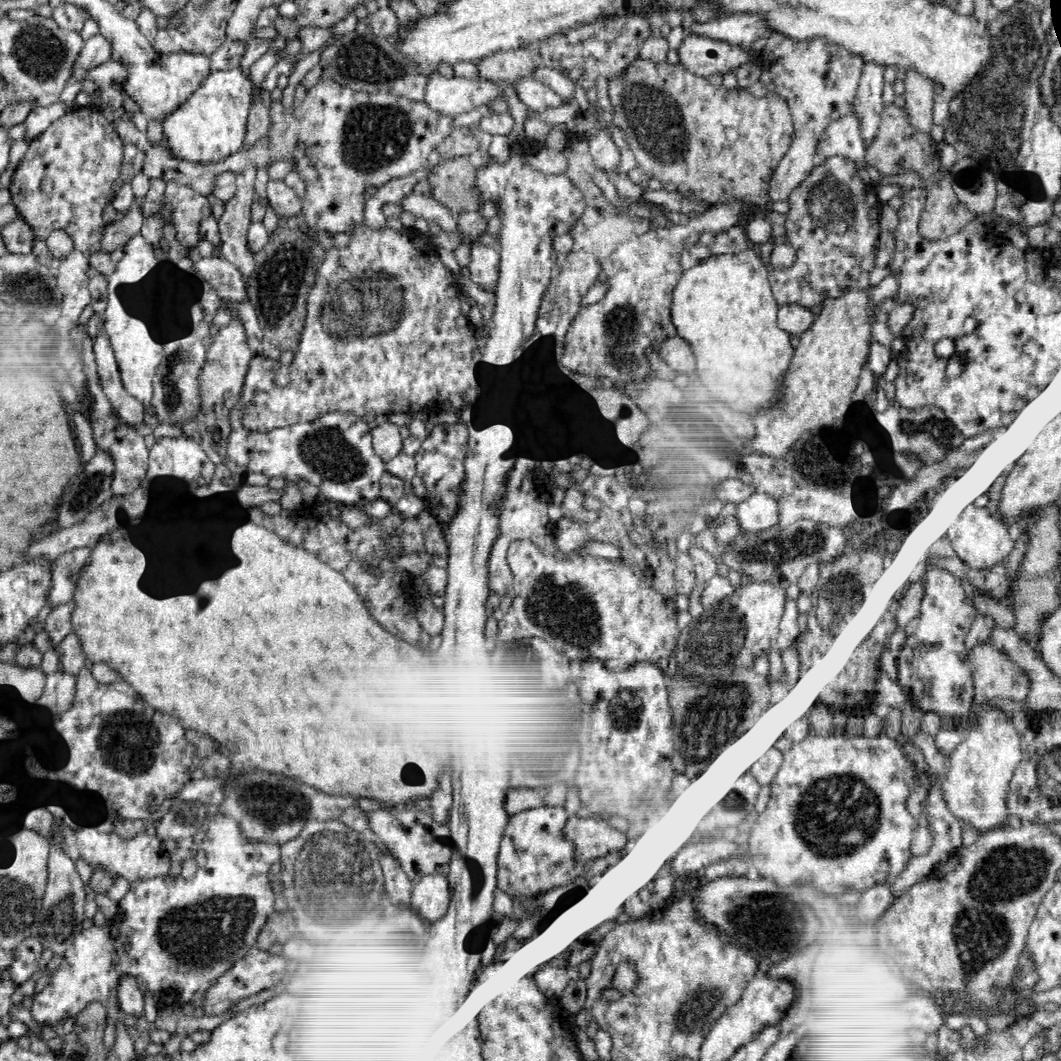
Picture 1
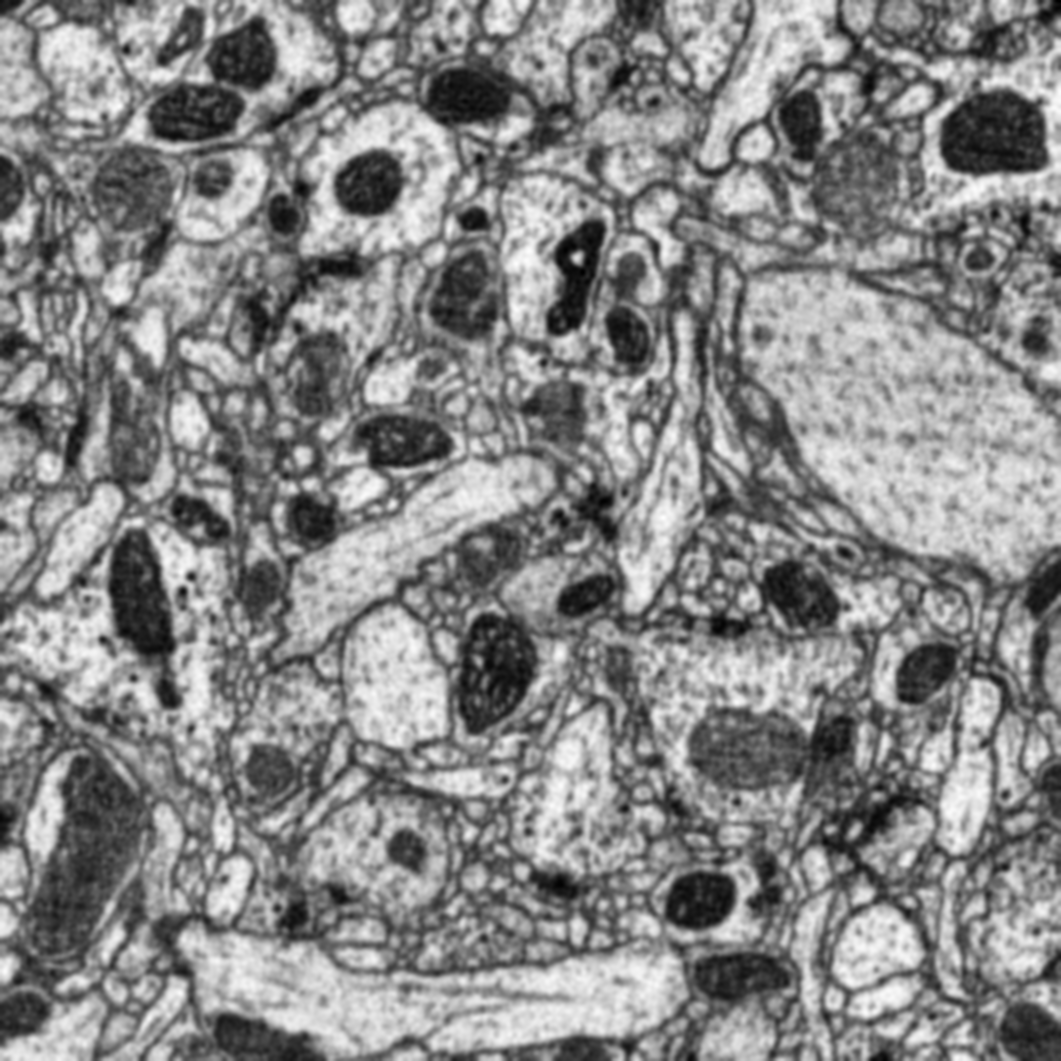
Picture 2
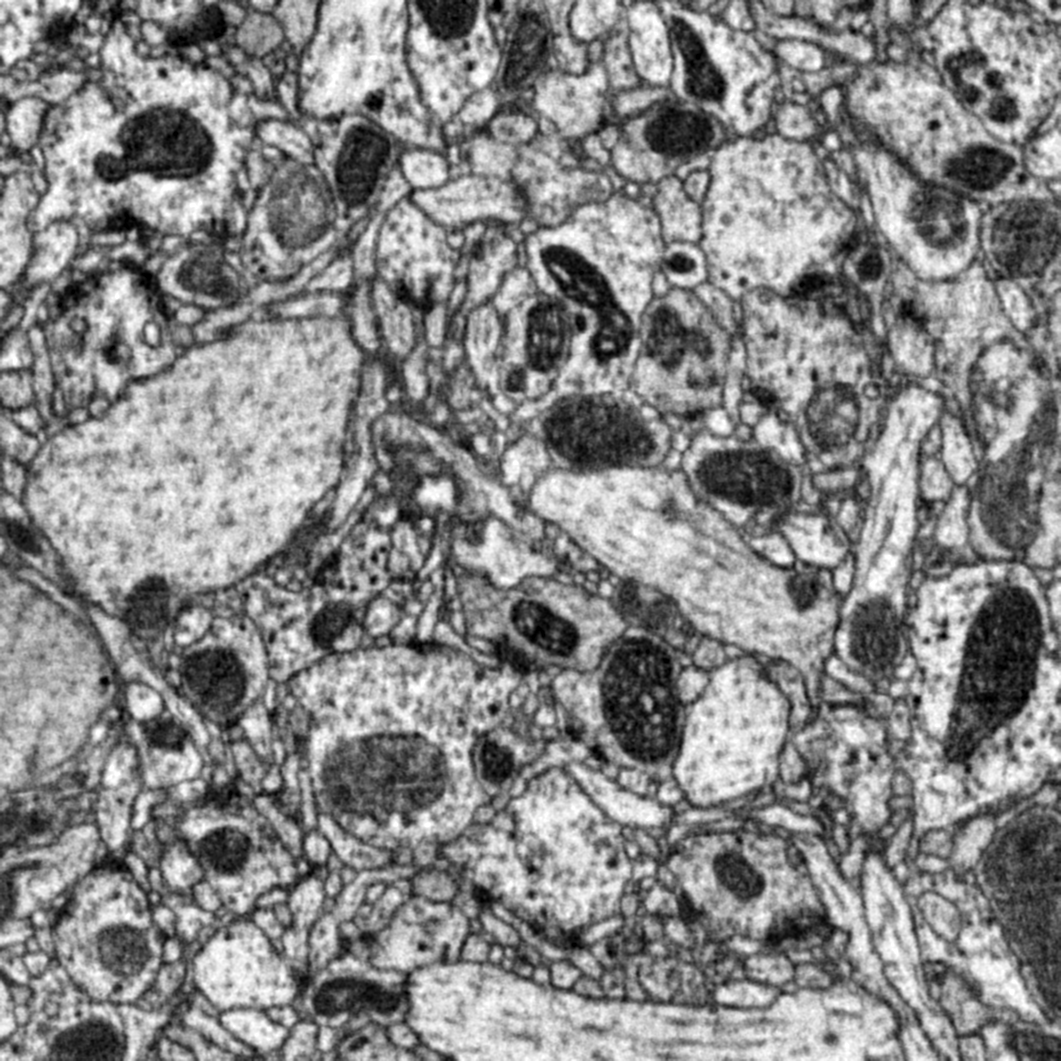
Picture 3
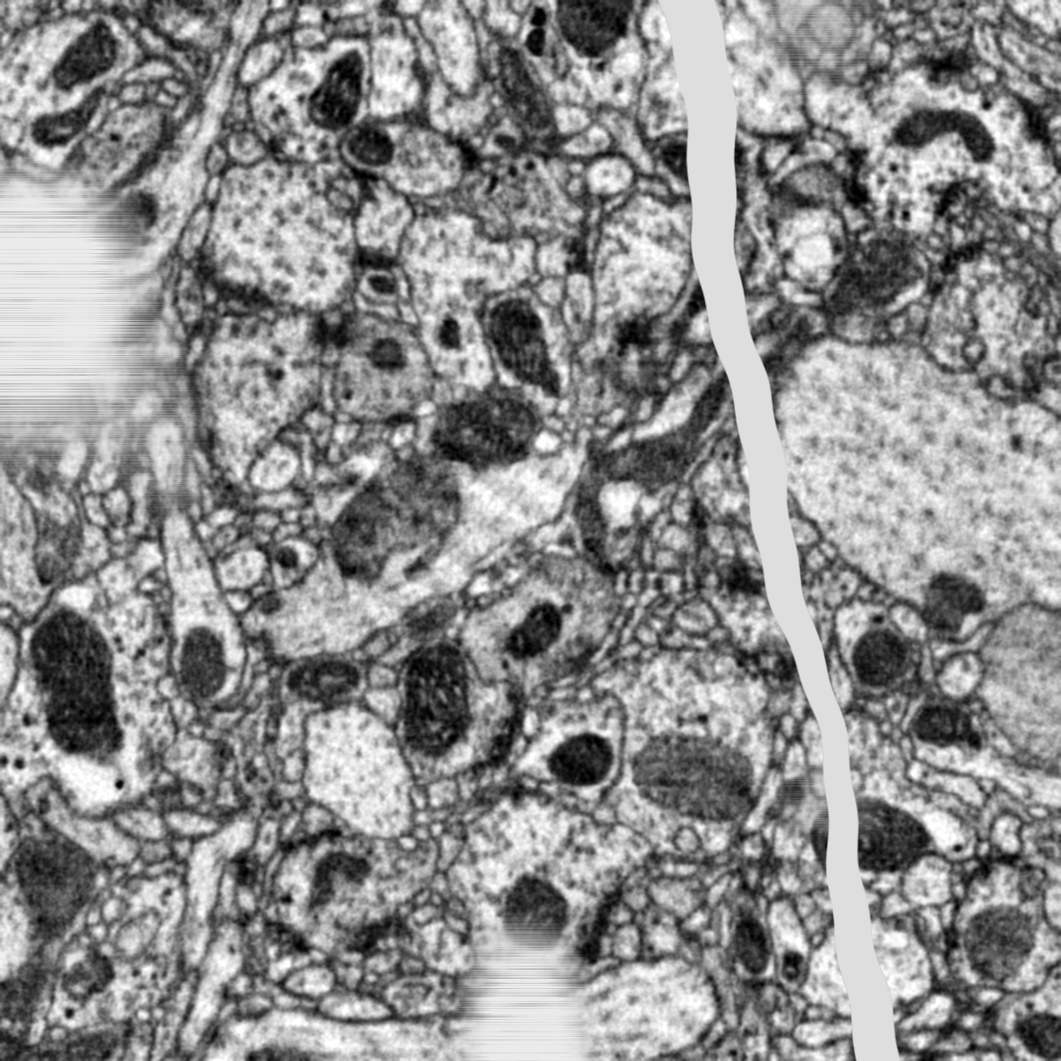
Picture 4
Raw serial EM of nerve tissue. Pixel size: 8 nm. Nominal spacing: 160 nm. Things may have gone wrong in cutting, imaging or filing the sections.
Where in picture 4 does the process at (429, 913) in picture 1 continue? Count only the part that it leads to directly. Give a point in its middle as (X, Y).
(608, 175)

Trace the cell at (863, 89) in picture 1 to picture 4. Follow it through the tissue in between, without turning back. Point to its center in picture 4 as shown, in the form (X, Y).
(86, 708)

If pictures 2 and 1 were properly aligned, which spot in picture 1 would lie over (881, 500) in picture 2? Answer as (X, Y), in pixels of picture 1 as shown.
(258, 558)

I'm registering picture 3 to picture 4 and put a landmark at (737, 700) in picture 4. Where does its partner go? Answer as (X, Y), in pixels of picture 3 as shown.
(333, 698)

